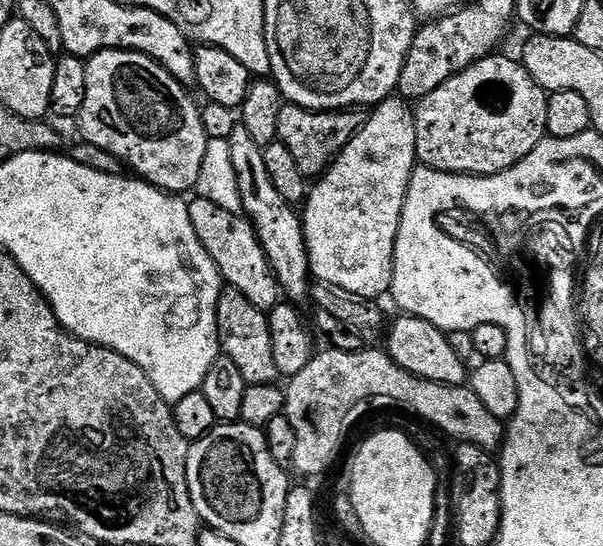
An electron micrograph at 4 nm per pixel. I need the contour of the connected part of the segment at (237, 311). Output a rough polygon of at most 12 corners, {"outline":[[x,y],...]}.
{"outline":[[224,288],[223,357],[249,386],[275,383],[268,314]]}

